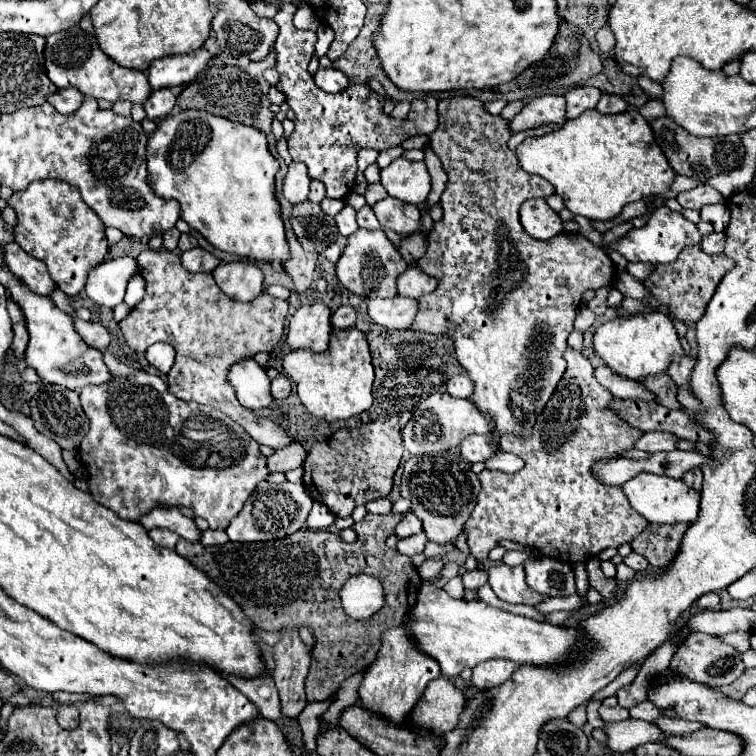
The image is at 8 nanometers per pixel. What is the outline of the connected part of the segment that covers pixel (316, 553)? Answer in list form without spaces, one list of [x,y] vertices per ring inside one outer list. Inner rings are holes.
[[[367,514],[361,522],[353,524],[353,530],[359,536],[353,544],[343,542],[341,536],[333,532],[299,530],[287,538],[259,544],[227,542],[223,546],[205,548],[199,542],[181,540],[175,550],[199,570],[211,572],[213,582],[221,578],[219,588],[241,596],[235,598],[235,602],[255,626],[265,630],[307,626],[313,632],[315,646],[305,692],[307,702],[315,702],[327,700],[345,678],[367,668],[379,652],[383,632],[399,626],[405,614],[415,606],[421,576],[411,564],[411,558],[401,556],[399,552],[389,552],[385,544],[387,536],[395,532],[395,526],[403,516],[405,514]],[[361,572],[379,578],[385,590],[385,606],[381,614],[373,614],[365,624],[351,620],[339,598],[339,590],[351,574]]]

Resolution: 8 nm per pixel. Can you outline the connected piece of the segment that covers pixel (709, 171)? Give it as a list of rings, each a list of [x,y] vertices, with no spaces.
[[[669,116],[657,118],[657,120],[649,122],[649,124],[651,124],[653,132],[655,132],[655,140],[657,140],[659,148],[667,156],[673,170],[677,174],[697,178],[699,182],[707,182],[715,174],[735,170],[735,160],[737,160],[737,168],[739,168],[743,158],[745,158],[745,146],[741,142],[741,136],[737,136],[737,134],[725,136],[725,138],[697,138],[697,136],[691,136],[683,126],[679,126]]]

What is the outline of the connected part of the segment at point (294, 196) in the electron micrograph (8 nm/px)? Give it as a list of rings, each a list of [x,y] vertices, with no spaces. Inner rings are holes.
[[[291,162],[283,182],[283,196],[291,204],[301,204],[309,196],[309,184],[311,184],[311,178],[307,174],[307,166],[303,162]]]

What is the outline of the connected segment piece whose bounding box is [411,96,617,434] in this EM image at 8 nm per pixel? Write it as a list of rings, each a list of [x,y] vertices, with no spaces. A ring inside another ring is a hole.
[[[453,96],[453,98],[443,98],[439,100],[439,126],[437,130],[431,134],[431,142],[429,146],[433,148],[433,152],[439,156],[445,172],[449,174],[449,182],[447,182],[447,188],[441,196],[441,206],[443,206],[443,218],[439,222],[433,224],[433,228],[429,230],[427,234],[427,252],[425,256],[417,258],[411,266],[417,266],[421,268],[423,272],[427,272],[429,276],[437,276],[439,280],[439,286],[437,286],[437,292],[429,294],[429,296],[423,296],[419,298],[419,312],[415,316],[415,324],[413,328],[415,330],[421,330],[421,332],[431,332],[431,334],[447,334],[453,338],[453,344],[455,344],[455,352],[457,352],[457,360],[461,362],[461,366],[467,370],[467,374],[471,376],[471,380],[475,382],[475,390],[471,394],[471,402],[475,402],[475,406],[479,410],[483,410],[487,416],[493,418],[495,422],[495,430],[499,434],[503,432],[517,432],[517,434],[531,434],[531,428],[539,416],[539,412],[545,408],[547,400],[551,398],[557,382],[561,380],[567,364],[565,364],[565,350],[567,350],[567,338],[573,330],[573,322],[575,322],[575,314],[577,314],[577,308],[581,304],[581,294],[589,288],[597,290],[601,286],[607,286],[607,284],[613,284],[615,280],[615,264],[611,262],[611,258],[597,246],[593,246],[583,234],[559,234],[551,240],[537,240],[537,238],[531,238],[521,222],[519,222],[519,206],[529,200],[529,198],[549,198],[551,194],[555,194],[555,188],[553,184],[549,184],[547,180],[543,180],[541,176],[535,176],[535,174],[529,174],[521,168],[519,164],[519,158],[517,154],[507,146],[509,138],[511,138],[511,128],[509,128],[509,120],[505,120],[501,114],[493,116],[487,112],[485,104],[479,100],[479,98],[471,98],[471,96]]]

